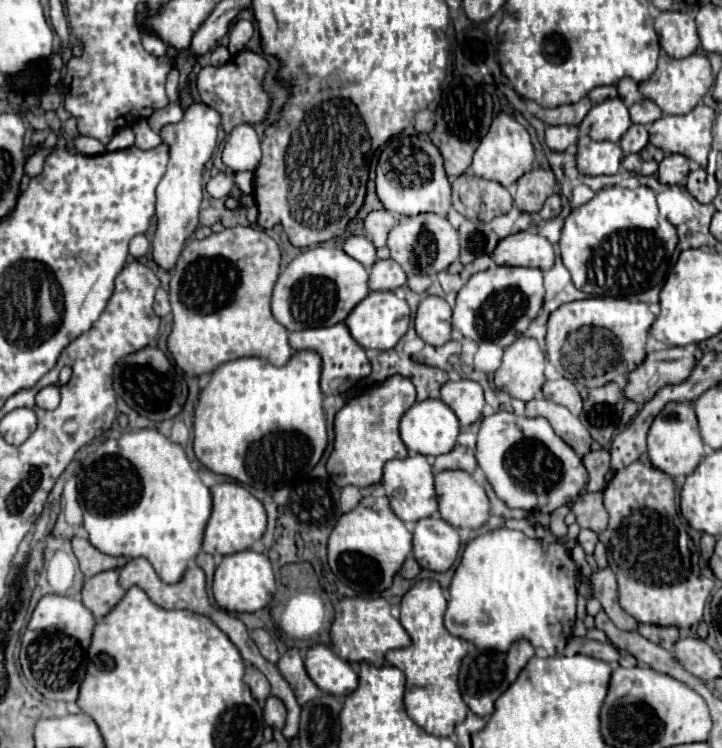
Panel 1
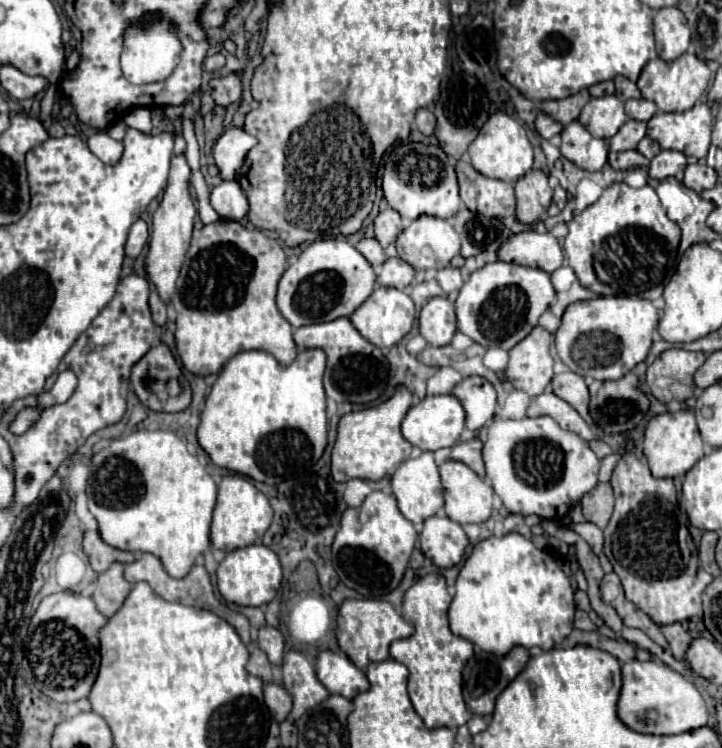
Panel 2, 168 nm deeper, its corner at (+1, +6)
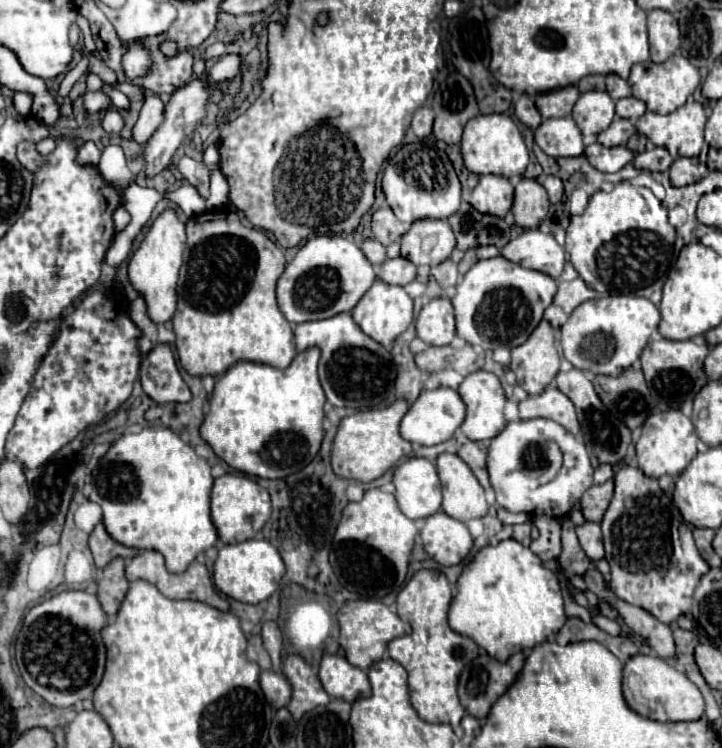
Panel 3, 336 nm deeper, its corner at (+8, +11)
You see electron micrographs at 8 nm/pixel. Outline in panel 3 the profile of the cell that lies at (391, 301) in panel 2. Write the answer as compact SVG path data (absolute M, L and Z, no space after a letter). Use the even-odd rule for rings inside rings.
M375 281L373 287L363 295L363 299L355 305L355 309L351 311L351 317L355 319L355 323L363 329L365 335L369 335L371 339L375 339L377 343L381 343L383 347L391 349L393 341L411 325L413 321L413 299L405 293L403 287L395 287L395 285L387 285L383 281Z

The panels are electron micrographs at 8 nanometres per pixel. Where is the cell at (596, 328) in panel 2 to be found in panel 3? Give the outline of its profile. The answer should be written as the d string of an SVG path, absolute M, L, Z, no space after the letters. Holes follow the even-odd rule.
M615 293L597 301L585 301L561 327L563 357L577 369L591 371L595 375L601 373L617 377L639 359L659 321L659 309L649 299L631 293Z

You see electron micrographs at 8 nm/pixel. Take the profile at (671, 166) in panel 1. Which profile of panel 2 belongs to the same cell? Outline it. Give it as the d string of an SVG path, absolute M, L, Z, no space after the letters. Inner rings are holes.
M662 150L656 154L648 166L650 178L654 180L664 180L670 176L682 176L686 168L686 156L678 150Z

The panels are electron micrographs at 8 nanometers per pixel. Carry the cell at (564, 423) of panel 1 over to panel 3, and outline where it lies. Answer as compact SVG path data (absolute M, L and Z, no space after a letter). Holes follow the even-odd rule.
M551 383L541 395L531 395L529 399L519 403L519 417L521 419L535 419L545 417L559 425L563 425L573 435L579 433L579 421L575 407L567 395L563 395L555 383Z

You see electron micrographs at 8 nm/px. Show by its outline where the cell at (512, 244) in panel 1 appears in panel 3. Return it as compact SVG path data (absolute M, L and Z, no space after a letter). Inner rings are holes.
M527 229L517 239L511 239L501 255L525 269L541 271L553 279L563 273L565 249L555 241L551 233L541 233L539 229Z

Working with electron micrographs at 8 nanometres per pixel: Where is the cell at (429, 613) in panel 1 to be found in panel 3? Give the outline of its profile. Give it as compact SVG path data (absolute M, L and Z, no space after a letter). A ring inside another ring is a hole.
M421 569L397 597L397 613L401 619L411 623L413 631L411 635L393 639L387 651L391 659L407 669L411 705L419 717L429 723L455 723L465 715L465 709L457 699L457 681L463 667L479 653L479 645L475 645L475 641L455 633L447 623L447 611L455 594L456 583L455 587L449 585L443 571Z

